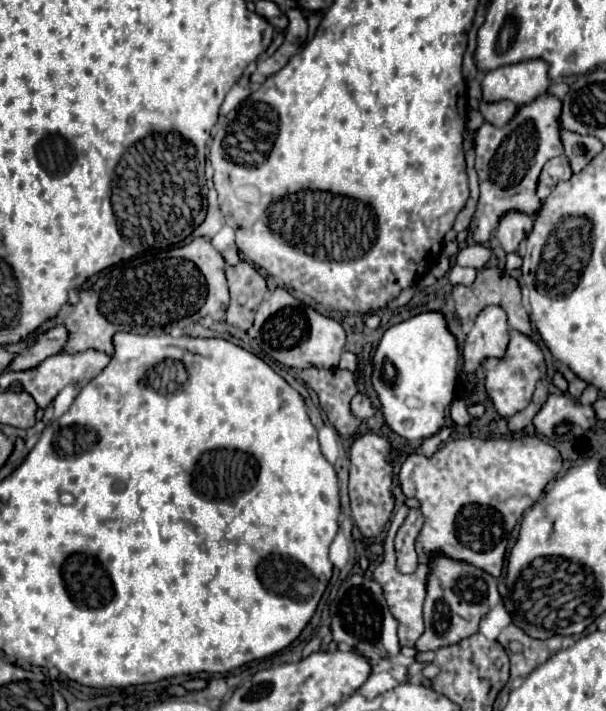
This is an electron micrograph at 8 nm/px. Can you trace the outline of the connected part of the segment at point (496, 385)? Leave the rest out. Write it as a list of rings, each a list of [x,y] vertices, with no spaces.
[[[510,330],[510,344],[508,344],[506,354],[500,360],[498,358],[484,360],[480,364],[480,370],[486,376],[486,380],[484,380],[486,394],[492,400],[496,414],[502,418],[510,418],[516,412],[524,410],[532,398],[536,382],[546,378],[546,364],[544,364],[542,350],[538,348],[538,344],[534,340],[530,340],[528,336],[524,336],[516,330]]]

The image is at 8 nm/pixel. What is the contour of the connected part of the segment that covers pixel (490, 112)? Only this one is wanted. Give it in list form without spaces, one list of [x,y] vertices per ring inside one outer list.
[[[508,100],[494,102],[494,104],[486,104],[486,102],[480,104],[480,112],[482,112],[484,120],[498,128],[508,124],[508,120],[512,120],[512,116],[516,114],[516,108],[520,108],[520,106],[516,106],[514,102],[508,102]]]

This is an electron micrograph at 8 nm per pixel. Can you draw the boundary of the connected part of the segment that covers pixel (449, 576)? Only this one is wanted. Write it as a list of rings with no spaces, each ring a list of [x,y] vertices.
[[[436,556],[432,562],[432,572],[428,578],[428,592],[424,602],[424,632],[416,640],[414,648],[418,652],[438,650],[452,646],[478,632],[480,618],[486,616],[500,600],[494,578],[472,564],[456,562],[446,556]]]

